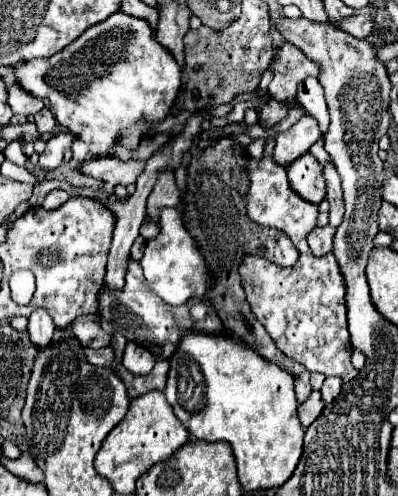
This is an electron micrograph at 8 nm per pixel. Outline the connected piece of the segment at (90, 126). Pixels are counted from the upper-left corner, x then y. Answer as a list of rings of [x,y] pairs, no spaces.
[[[123,12],[113,14],[111,18],[107,18],[107,22],[85,30],[75,42],[67,46],[67,50],[51,58],[17,62],[11,66],[11,70],[19,88],[35,98],[47,98],[55,120],[69,132],[77,134],[79,140],[87,142],[91,154],[101,156],[107,156],[109,148],[119,146],[115,142],[115,134],[119,128],[131,126],[141,118],[145,118],[147,122],[159,122],[169,116],[169,108],[173,106],[183,80],[179,64],[175,62],[175,58],[171,58],[167,50],[155,44],[155,32],[147,26],[147,22],[131,18]]]

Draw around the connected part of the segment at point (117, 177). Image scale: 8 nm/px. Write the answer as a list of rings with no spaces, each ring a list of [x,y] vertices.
[[[95,158],[95,160],[85,160],[81,164],[81,170],[97,180],[111,182],[111,184],[133,184],[137,176],[143,172],[145,162],[143,160],[129,160],[123,162],[119,158]]]

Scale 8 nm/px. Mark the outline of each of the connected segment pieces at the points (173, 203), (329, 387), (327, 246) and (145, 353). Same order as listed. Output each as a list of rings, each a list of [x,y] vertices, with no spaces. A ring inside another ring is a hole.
[[[165,168],[165,170],[161,170],[161,174],[155,182],[155,188],[147,200],[147,216],[157,218],[159,208],[163,208],[163,206],[177,208],[179,204],[181,204],[181,192],[175,184],[173,168]]]
[[[331,376],[323,382],[323,388],[321,388],[321,394],[323,394],[323,402],[329,404],[339,392],[341,392],[341,386],[343,386],[343,380],[339,376]]]
[[[325,226],[325,228],[315,228],[309,236],[307,236],[307,242],[309,242],[309,248],[315,256],[325,256],[333,250],[333,236],[335,236],[335,228],[333,226]]]
[[[129,342],[123,354],[123,366],[131,372],[131,374],[139,374],[145,376],[153,370],[155,366],[155,356],[149,350],[143,350],[141,346],[135,346],[135,342]]]

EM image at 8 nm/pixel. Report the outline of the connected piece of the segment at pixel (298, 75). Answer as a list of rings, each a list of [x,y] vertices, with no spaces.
[[[285,42],[271,64],[273,79],[268,86],[271,98],[279,102],[287,102],[295,98],[297,84],[307,76],[319,76],[319,68],[311,62],[297,46]]]

